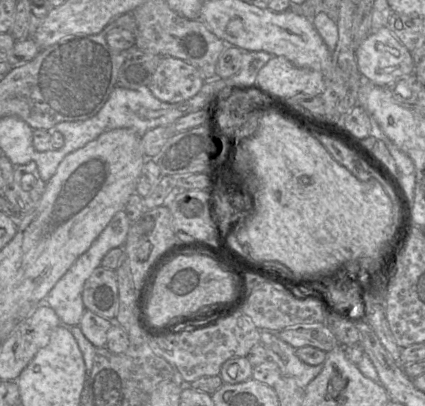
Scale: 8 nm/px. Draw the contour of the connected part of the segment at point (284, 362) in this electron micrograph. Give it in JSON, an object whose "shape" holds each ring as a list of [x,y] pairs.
{"shape":[[[259,330],[260,343],[265,348],[269,360],[275,362],[282,373],[295,379],[303,389],[322,371],[323,364],[311,366],[301,361],[296,349],[278,337],[278,332]]]}

